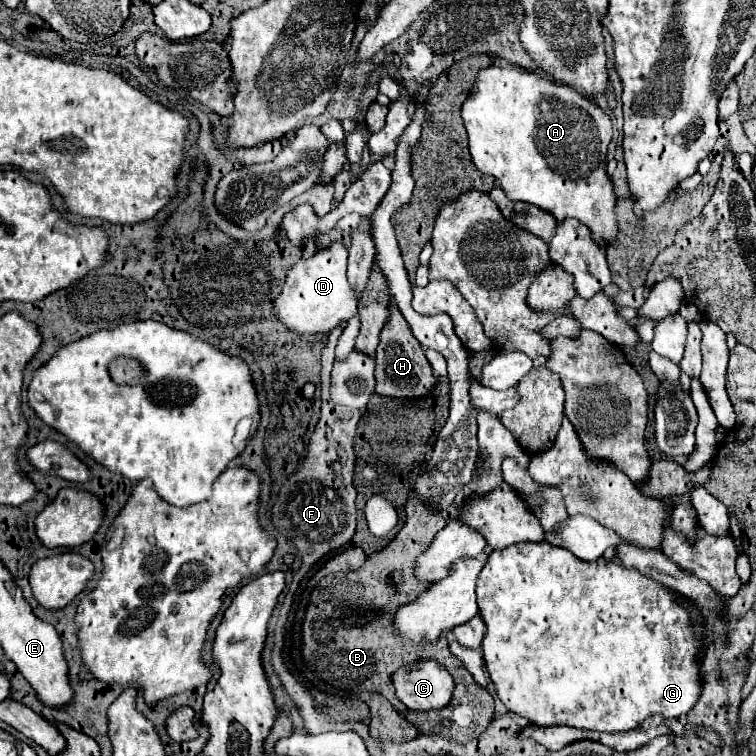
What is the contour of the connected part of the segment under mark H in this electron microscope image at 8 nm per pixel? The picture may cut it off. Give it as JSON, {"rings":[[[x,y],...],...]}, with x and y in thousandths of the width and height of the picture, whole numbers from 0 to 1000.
{"rings":[[[522,401],[512,403],[515,422],[509,433],[501,440],[501,459],[496,472],[496,517],[501,522],[512,525],[530,525],[530,528],[554,528],[570,520],[570,512],[575,509],[575,499],[570,493],[570,483],[557,462],[557,454],[546,446],[541,427],[530,417]]]}

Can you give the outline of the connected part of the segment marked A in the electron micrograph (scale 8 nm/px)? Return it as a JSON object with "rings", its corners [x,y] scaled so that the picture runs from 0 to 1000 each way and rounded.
{"rings":[[[652,86],[631,99],[626,120],[612,136],[612,160],[628,221],[642,231],[652,231],[673,263],[705,269],[729,282],[739,295],[753,287],[766,290],[782,303],[782,313],[792,324],[811,324],[816,319],[816,261],[803,231],[808,157],[792,139],[750,112],[734,112],[713,97]]]}

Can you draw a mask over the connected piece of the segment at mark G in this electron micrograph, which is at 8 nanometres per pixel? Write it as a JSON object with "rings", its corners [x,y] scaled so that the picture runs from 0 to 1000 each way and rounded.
{"rings":[[[724,716],[681,718],[671,726],[660,726],[647,734],[631,766],[631,800],[634,800],[634,813],[644,829],[636,853],[639,853],[644,890],[655,909],[655,917],[673,940],[700,951],[708,959],[721,959],[721,962],[753,959],[753,962],[784,964],[784,967],[835,967],[845,959],[845,954],[866,943],[874,943],[880,948],[903,948],[914,940],[914,935],[925,925],[927,917],[925,877],[919,874],[925,851],[919,851],[919,843],[911,832],[911,811],[893,798],[893,784],[888,784],[888,779],[872,774],[866,766],[851,763],[845,755],[827,753],[813,742],[798,742],[798,739],[792,739],[790,745],[774,745],[766,742],[766,737],[761,737],[755,729],[745,724],[739,726],[737,721],[729,721]]]}

